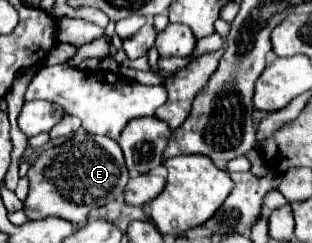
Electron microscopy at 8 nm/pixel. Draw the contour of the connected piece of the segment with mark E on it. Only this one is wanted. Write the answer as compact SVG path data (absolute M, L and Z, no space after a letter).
M79 129L67 139L51 143L49 149L43 149L31 163L27 179L29 195L23 211L29 221L53 215L71 221L73 225L83 225L93 209L115 201L123 193L129 173L117 141Z

